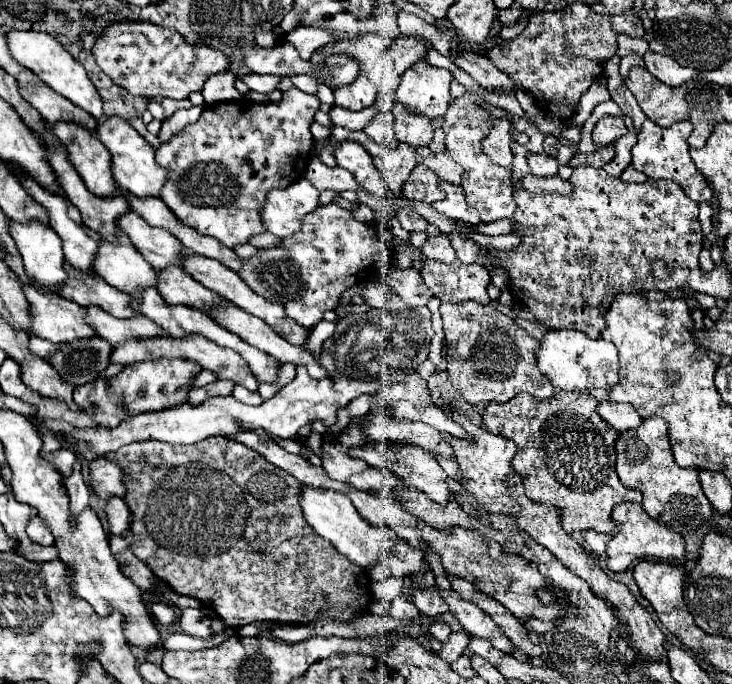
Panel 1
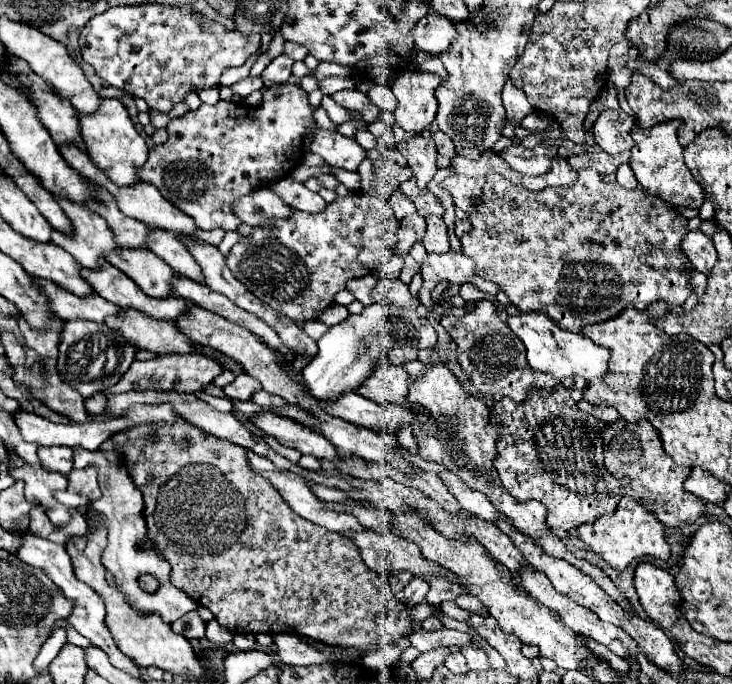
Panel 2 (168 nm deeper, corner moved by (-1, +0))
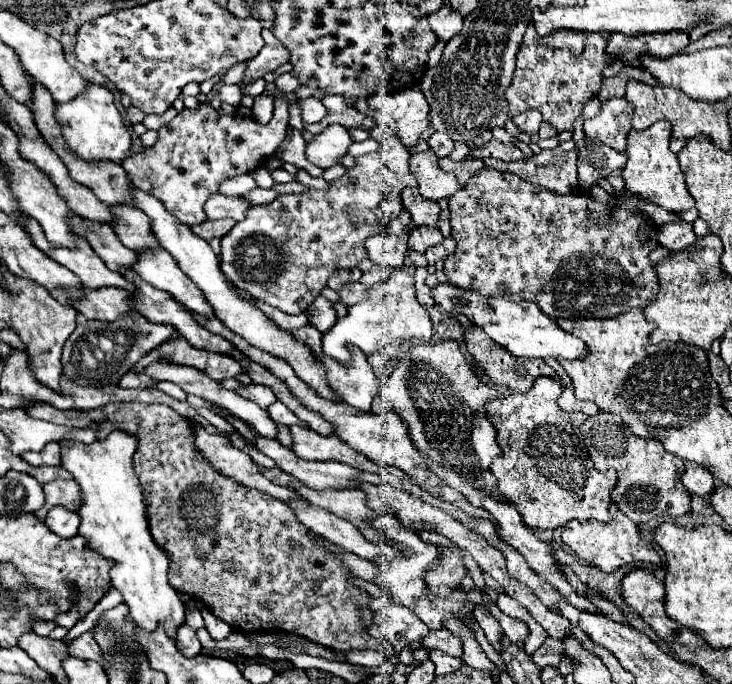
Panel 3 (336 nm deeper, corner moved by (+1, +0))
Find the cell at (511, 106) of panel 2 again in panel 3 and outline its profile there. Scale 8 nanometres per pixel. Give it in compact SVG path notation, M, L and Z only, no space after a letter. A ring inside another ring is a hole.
M528 109L526 115L516 115L512 121L514 121L514 125L516 125L522 133L536 135L542 117L540 117L540 113L536 113L536 109Z

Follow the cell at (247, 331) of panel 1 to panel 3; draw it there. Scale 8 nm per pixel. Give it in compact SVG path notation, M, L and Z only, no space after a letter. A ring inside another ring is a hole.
M158 251L158 253L140 253L136 265L132 267L144 281L150 285L156 285L158 289L164 289L176 297L184 307L192 309L200 317L216 317L216 311L212 305L208 305L208 299L196 283L184 275L184 271L176 265L172 255L168 251Z

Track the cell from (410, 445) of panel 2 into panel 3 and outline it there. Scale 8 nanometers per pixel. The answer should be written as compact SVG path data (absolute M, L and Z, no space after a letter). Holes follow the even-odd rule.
M380 395L376 396L372 402L372 409L370 410L372 413L376 413L377 415L386 414L386 413L396 413L394 411L393 405L382 399Z

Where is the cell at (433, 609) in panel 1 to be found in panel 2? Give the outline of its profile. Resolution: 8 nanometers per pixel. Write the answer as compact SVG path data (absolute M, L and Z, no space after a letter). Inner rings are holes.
M426 575L424 579L430 585L426 601L434 607L440 607L442 601L452 601L466 593L466 589L462 589L462 585L458 585L456 581L450 581L448 577L442 577L442 575Z

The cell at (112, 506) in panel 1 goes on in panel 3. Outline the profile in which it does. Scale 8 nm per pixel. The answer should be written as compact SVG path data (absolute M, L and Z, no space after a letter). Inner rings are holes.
M110 433L106 441L94 441L90 445L78 441L60 441L60 445L62 467L72 473L84 493L84 505L78 509L78 533L92 549L114 563L110 569L110 581L130 607L130 617L146 631L154 631L162 625L174 639L178 625L184 621L186 607L180 593L168 585L168 557L154 543L148 529L144 489L132 465L138 445L136 437L130 437L128 433Z

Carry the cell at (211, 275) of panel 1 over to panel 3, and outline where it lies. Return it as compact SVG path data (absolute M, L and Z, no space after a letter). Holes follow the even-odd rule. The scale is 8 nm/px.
M118 205L110 207L116 217L116 235L120 241L134 251L160 251L162 245L156 241L156 235L152 233L152 225L148 221L148 215L132 205Z

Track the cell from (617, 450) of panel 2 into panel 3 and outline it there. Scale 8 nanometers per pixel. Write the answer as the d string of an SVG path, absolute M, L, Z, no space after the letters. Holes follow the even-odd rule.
M598 413L594 417L588 417L580 429L590 457L596 463L596 469L606 471L612 468L618 473L618 483L612 491L612 501L634 523L654 521L656 517L674 519L690 511L692 497L680 481L680 477L684 475L684 461L668 453L662 443L628 433L628 429L624 429L622 419L612 413Z

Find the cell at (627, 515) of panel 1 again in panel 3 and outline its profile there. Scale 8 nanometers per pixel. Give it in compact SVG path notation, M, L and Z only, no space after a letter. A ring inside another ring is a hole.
M614 503L610 505L610 515L612 515L610 523L600 523L600 521L584 521L584 523L568 521L562 527L562 541L578 557L590 561L592 565L600 567L606 573L612 573L618 567L628 565L628 563L636 563L636 561L650 561L650 563L658 565L660 563L660 555L656 553L656 549L646 539L642 539L642 533L638 529L638 525L632 519L628 519L624 513L620 513L618 505L614 505Z

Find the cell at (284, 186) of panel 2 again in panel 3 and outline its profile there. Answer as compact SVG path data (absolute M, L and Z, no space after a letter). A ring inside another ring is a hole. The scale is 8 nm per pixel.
M254 189L254 191L250 191L248 195L244 195L252 205L260 205L260 203L270 203L270 201L274 201L276 197L278 197L280 193L276 191L276 189Z

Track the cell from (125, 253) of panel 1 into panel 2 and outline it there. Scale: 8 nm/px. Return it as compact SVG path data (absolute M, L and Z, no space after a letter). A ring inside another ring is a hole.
M56 197L62 211L68 215L74 233L62 233L52 229L52 243L66 249L82 267L100 269L98 259L104 259L106 253L114 251L114 237L110 227L102 217L92 213L86 205L68 201L66 197Z

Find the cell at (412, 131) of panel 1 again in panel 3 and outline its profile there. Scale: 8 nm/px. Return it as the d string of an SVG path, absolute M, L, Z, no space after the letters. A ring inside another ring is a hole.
M432 149L410 155L410 171L416 177L420 195L424 195L424 199L450 199L460 189L456 177L438 167L438 157Z

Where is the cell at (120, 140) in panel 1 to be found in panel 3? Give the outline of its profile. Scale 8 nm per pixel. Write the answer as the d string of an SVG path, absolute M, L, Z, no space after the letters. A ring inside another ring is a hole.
M88 85L88 93L68 103L56 103L56 119L62 123L62 133L70 149L84 161L114 161L122 163L130 155L132 137L114 105L114 97L106 87Z

